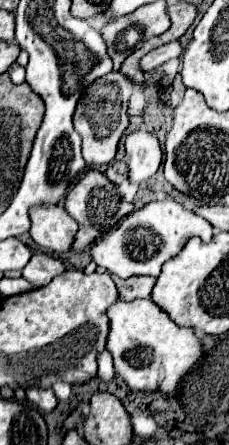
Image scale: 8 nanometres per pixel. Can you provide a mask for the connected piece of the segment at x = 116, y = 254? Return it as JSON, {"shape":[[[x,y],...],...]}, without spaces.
{"shape":[[[174,199],[150,201],[144,207],[126,215],[114,231],[102,235],[98,243],[90,247],[90,257],[96,265],[108,269],[110,273],[122,279],[140,275],[158,277],[164,261],[172,259],[176,251],[180,251],[190,237],[202,237],[204,241],[210,241],[212,225],[206,219],[198,217],[194,211],[184,209]]]}

